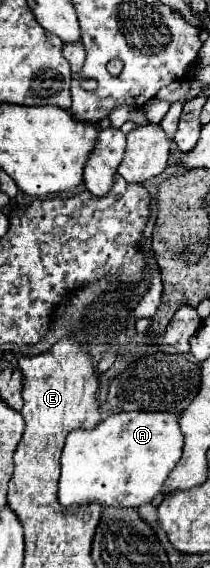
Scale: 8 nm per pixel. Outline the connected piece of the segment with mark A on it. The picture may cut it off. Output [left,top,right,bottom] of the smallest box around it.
[60,413,184,509]

